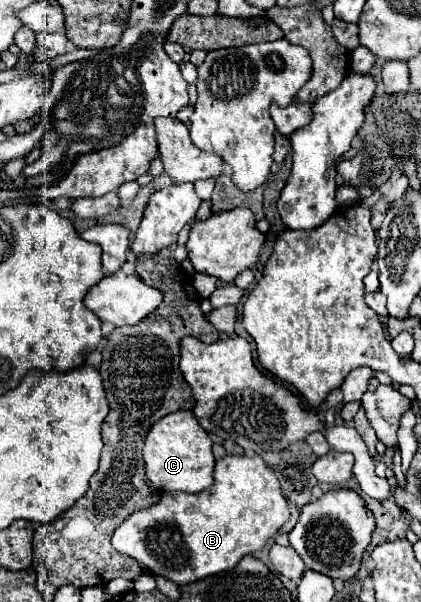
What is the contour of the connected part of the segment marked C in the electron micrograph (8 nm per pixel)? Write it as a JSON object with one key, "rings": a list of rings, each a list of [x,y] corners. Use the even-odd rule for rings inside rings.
{"rings":[[[175,411],[159,419],[145,437],[143,459],[147,479],[161,491],[199,493],[213,483],[213,453],[207,431],[197,423],[193,411]]]}

